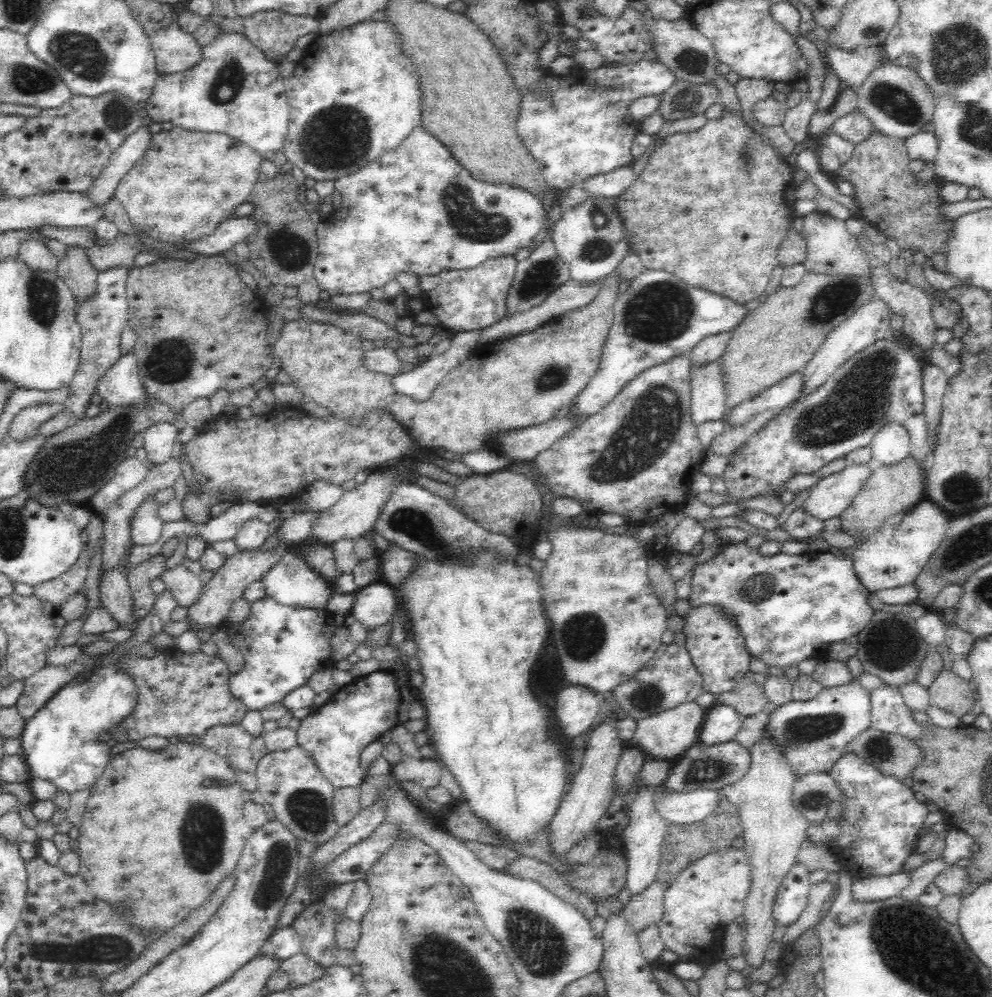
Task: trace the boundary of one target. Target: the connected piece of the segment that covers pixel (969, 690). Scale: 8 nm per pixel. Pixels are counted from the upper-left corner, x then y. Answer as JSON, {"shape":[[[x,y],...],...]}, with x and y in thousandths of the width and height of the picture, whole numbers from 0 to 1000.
{"shape":[[[950,672],[934,691],[940,709],[959,715],[966,721],[982,713],[984,693],[980,686],[964,678],[960,672]]]}

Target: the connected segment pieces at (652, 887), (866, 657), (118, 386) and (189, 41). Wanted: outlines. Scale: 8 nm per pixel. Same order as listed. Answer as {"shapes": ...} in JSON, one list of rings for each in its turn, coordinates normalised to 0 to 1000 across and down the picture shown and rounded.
{"shapes":[[[[659,883],[634,901],[627,914],[641,937],[648,929],[666,922],[669,898],[667,886]]],[[[883,613],[877,624],[864,637],[866,649],[862,657],[870,666],[871,675],[884,678],[890,686],[901,691],[907,691],[922,682],[936,650],[927,640],[921,621],[909,614]]],[[[135,349],[123,355],[97,382],[93,394],[113,407],[144,406],[146,389],[140,378],[139,362]]],[[[173,23],[151,36],[156,52],[157,66],[162,74],[192,70],[204,62],[204,48],[195,33],[185,32],[179,23]]]]}

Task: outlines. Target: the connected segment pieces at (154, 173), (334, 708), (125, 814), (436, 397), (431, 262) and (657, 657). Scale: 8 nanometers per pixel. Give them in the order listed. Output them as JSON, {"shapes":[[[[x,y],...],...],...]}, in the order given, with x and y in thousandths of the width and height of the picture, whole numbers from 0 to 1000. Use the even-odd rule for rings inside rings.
{"shapes":[[[[173,127],[153,133],[147,152],[119,182],[116,199],[129,214],[137,234],[172,246],[188,246],[214,236],[228,220],[237,218],[237,211],[251,204],[260,183],[265,158],[252,146],[221,132],[194,132]]],[[[381,672],[357,682],[357,694],[341,692],[319,714],[306,720],[299,732],[300,748],[315,756],[331,783],[343,789],[363,789],[368,772],[363,767],[365,752],[402,725],[404,692],[396,674]]],[[[184,742],[182,745],[169,747],[165,753],[146,752],[139,749],[123,752],[121,756],[116,757],[108,774],[93,788],[89,806],[87,806],[87,816],[85,816],[85,822],[83,822],[80,831],[81,840],[78,842],[80,846],[78,852],[81,864],[80,878],[86,884],[88,892],[95,901],[108,905],[114,909],[114,913],[122,915],[124,925],[132,931],[138,931],[138,935],[144,935],[151,946],[161,943],[169,933],[173,933],[181,925],[185,925],[196,913],[200,913],[218,895],[218,891],[224,887],[224,883],[230,881],[237,874],[239,865],[248,849],[248,844],[252,842],[255,835],[255,831],[245,820],[247,803],[244,800],[244,794],[246,792],[238,782],[238,775],[232,771],[228,762],[215,753],[205,750],[200,743],[189,745]]],[[[619,273],[611,286],[591,307],[574,311],[546,327],[520,337],[494,345],[483,346],[464,367],[460,367],[446,385],[438,391],[431,403],[418,403],[416,399],[399,393],[393,397],[393,414],[408,427],[421,448],[448,449],[465,456],[483,449],[497,448],[495,435],[500,432],[530,429],[556,420],[560,411],[567,411],[593,387],[605,367],[613,333],[619,321],[619,304],[625,282]]],[[[419,126],[399,150],[357,175],[341,179],[337,187],[345,196],[345,205],[319,230],[321,258],[316,273],[323,290],[334,296],[385,290],[406,274],[422,278],[444,276],[452,271],[478,269],[490,260],[519,257],[525,249],[536,245],[550,221],[546,202],[533,193],[476,181],[474,175],[460,164],[454,151],[425,126]]],[[[665,647],[659,658],[649,668],[637,677],[637,680],[627,684],[618,692],[621,705],[629,714],[641,723],[654,720],[681,710],[688,706],[699,704],[708,695],[708,681],[698,668],[694,653],[689,648]]]]}

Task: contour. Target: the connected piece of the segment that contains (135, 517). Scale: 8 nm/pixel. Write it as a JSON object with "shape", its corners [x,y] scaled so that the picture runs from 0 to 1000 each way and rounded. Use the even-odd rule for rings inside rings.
{"shape":[[[153,496],[135,511],[130,526],[131,548],[155,546],[163,540],[166,523],[159,517],[160,510],[161,504]]]}

